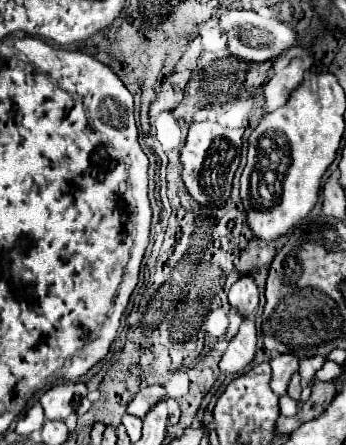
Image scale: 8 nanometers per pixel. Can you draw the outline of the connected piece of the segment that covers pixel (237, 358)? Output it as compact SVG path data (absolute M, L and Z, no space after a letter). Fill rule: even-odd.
M245 319L239 333L229 341L227 351L219 361L219 369L223 373L243 373L243 369L255 357L255 323L253 319Z

